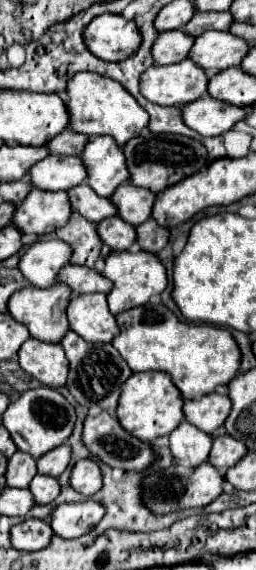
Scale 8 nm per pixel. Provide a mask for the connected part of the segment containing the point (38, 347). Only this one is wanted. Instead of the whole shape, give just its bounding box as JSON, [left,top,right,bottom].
[18,338,68,388]

